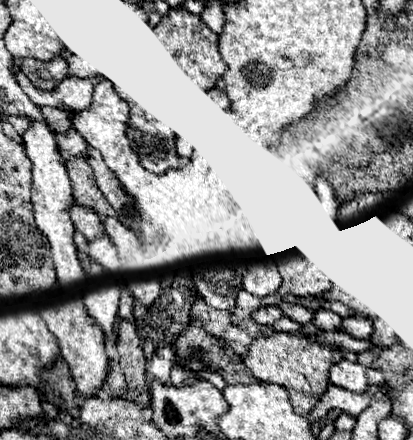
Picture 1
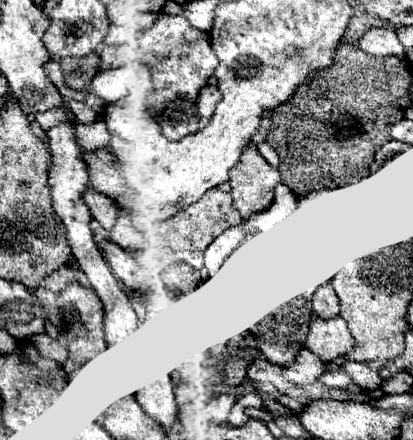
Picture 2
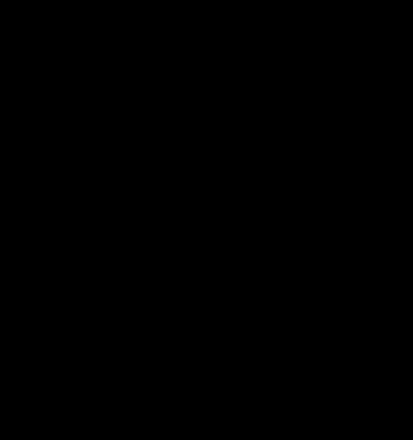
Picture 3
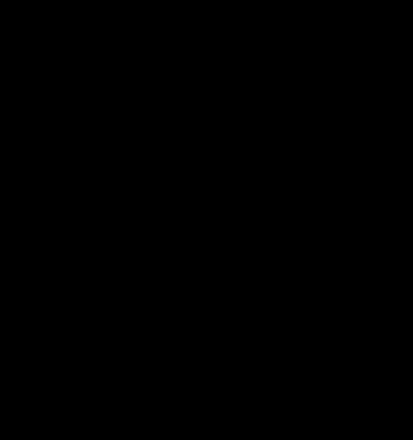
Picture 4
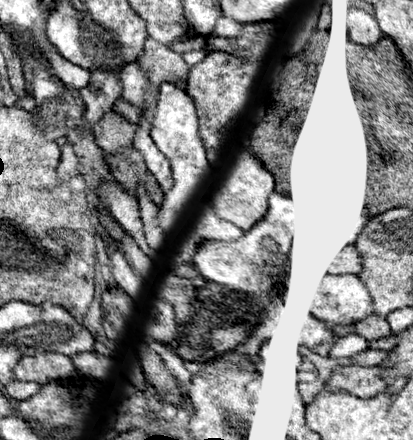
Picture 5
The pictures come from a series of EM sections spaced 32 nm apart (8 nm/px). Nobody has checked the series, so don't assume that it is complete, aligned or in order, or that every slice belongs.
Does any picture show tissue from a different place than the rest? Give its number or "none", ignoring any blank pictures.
none

